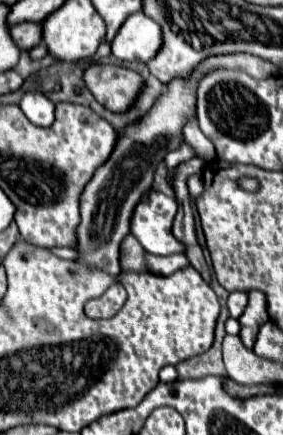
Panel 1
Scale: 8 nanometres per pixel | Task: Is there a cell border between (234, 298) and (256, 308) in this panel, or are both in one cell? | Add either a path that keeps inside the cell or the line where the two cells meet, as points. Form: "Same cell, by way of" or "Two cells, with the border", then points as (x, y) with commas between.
Two cells, with the border (239, 320), (241, 318), (241, 315), (244, 313), (245, 307), (247, 307), (248, 292)

